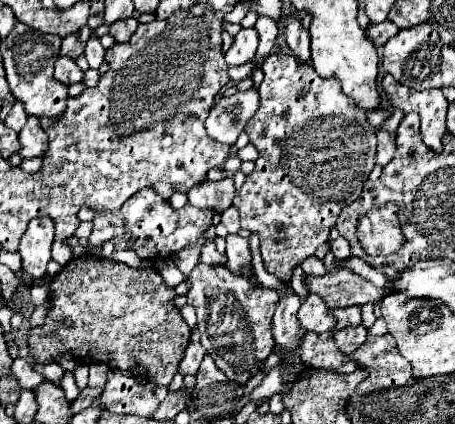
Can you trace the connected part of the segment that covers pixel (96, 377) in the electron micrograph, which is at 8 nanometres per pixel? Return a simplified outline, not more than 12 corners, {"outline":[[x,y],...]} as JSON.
{"outline":[[105,363],[89,365],[89,387],[103,387],[109,367]]}

